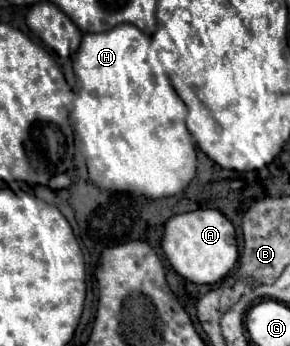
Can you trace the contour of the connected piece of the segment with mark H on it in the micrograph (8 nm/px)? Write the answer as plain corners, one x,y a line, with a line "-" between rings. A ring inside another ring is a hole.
123,23
105,33
85,33
81,47
72,56
72,67
79,86
73,101
73,127
83,145
91,181
103,189
129,191
161,199
181,193
195,177
195,143
185,127
185,105
167,79
167,65
177,59
173,41
153,41
153,35
141,33
135,25

